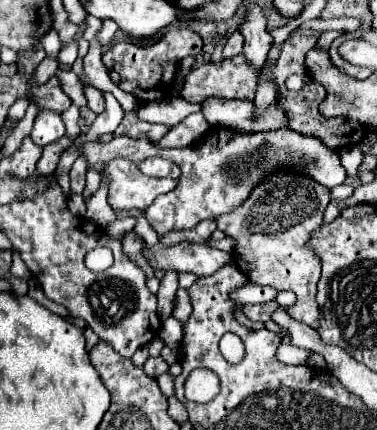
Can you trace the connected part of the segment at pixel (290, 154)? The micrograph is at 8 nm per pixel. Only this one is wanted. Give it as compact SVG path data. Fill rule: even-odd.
M210 128L202 142L188 148L158 148L148 140L134 140L128 136L114 138L110 142L84 142L78 148L78 156L84 156L90 166L108 164L114 158L126 158L134 164L150 158L162 156L176 162L182 170L178 188L158 196L156 202L144 212L150 226L158 236L166 236L172 230L188 230L194 228L200 220L216 218L240 206L250 190L272 170L284 166L292 170L300 170L320 182L326 188L334 188L346 180L346 172L340 164L340 156L336 150L324 146L318 138L302 136L292 132L290 128L280 128L276 132L252 132L238 134L226 128Z

